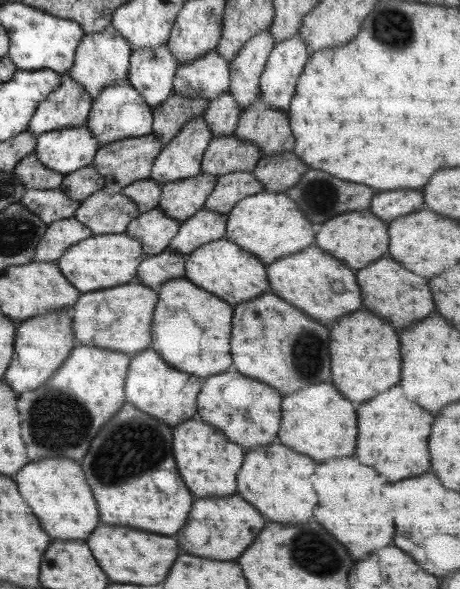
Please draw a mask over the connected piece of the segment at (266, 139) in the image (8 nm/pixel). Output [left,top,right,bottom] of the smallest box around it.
[233,97,294,156]

